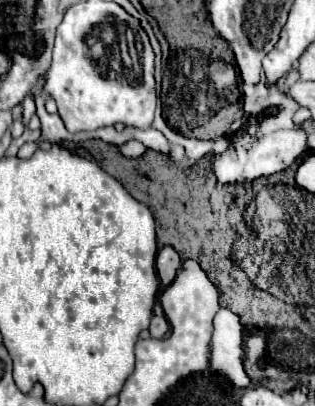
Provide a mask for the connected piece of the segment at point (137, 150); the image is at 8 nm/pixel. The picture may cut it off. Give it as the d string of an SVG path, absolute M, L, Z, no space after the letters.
M131 139L131 141L123 143L123 145L119 147L119 151L121 151L125 157L139 157L139 155L145 153L145 145L139 143L137 139Z

